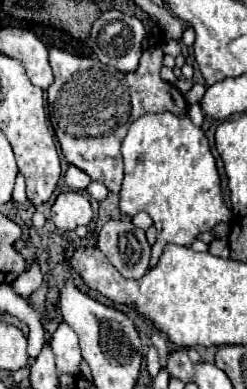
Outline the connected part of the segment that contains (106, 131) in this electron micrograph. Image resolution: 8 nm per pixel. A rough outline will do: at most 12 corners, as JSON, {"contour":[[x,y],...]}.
{"contour":[[55,47],[49,121],[65,161],[121,191],[145,113],[187,113],[161,47],[121,73]]}

